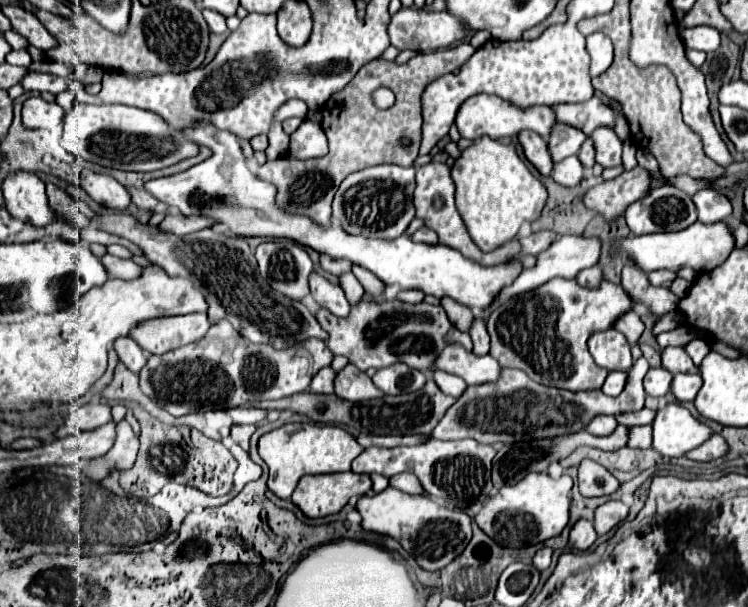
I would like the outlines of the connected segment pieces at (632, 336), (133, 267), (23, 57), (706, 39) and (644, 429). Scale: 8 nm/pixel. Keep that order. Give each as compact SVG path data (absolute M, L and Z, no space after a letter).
M627 312L627 314L623 314L617 322L615 322L615 326L613 326L615 330L619 330L625 338L627 338L627 342L633 346L633 344L637 344L637 340L639 340L639 336L643 334L643 322L639 320L639 316L637 316L637 312Z
M101 256L101 264L107 268L107 274L111 278L123 278L123 280L129 280L131 276L137 276L139 274L139 266L131 260L123 260L123 258L115 258L115 256Z
M19 50L19 52L11 52L9 56L7 56L7 62L9 64L15 64L15 66L31 66L31 56L29 56L29 52L27 50Z
M697 26L697 28L685 28L681 32L683 44L685 48L695 48L695 50L703 50L703 52L713 52L719 48L721 40L719 40L719 30L711 28L711 26Z
M637 426L631 428L629 444L631 448L651 448L651 426Z

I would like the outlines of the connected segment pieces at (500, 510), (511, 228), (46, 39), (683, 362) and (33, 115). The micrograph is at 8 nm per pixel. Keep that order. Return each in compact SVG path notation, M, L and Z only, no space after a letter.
M531 472L517 484L503 486L493 498L489 498L481 512L475 516L475 522L499 546L525 548L545 542L547 538L559 536L569 522L571 486L573 480L567 474L553 480L549 474Z
M481 136L451 166L451 178L455 182L455 206L467 226L471 240L483 250L491 252L507 240L513 240L523 222L539 218L547 190L533 176L525 162L517 156L513 144L501 144L489 136Z
M5 6L3 14L11 20L15 32L19 32L21 36L25 36L33 46L41 48L41 50L49 50L55 48L59 42L55 36L51 36L47 32L47 28L35 18L35 14L25 12L19 6Z
M663 348L661 350L661 360L663 360L663 368L667 368L671 374L677 372L697 372L697 366L693 364L693 360L689 358L689 354L685 352L685 348Z
M35 96L23 104L23 126L25 128L55 128L63 122L65 110L55 102L45 102Z

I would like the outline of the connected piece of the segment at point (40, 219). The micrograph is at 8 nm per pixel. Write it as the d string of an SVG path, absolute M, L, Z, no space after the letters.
M33 172L9 174L1 184L5 206L13 218L25 220L33 226L45 226L55 222L53 210L47 204L45 184Z

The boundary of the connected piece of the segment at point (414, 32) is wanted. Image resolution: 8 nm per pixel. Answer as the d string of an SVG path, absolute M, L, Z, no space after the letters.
M403 8L389 22L389 40L391 40L391 46L395 46L397 50L431 52L437 48L451 46L453 42L465 38L469 34L469 28L467 30L463 28L465 26L461 24L461 20L447 16L445 12L423 12L417 8Z

